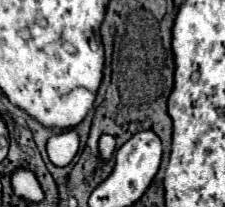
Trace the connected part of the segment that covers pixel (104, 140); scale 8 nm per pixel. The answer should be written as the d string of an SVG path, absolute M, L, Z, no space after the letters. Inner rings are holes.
M108 134L102 136L100 138L100 156L104 160L108 160L112 156L112 152L114 152L114 146L116 146L116 140L112 136L108 136Z

